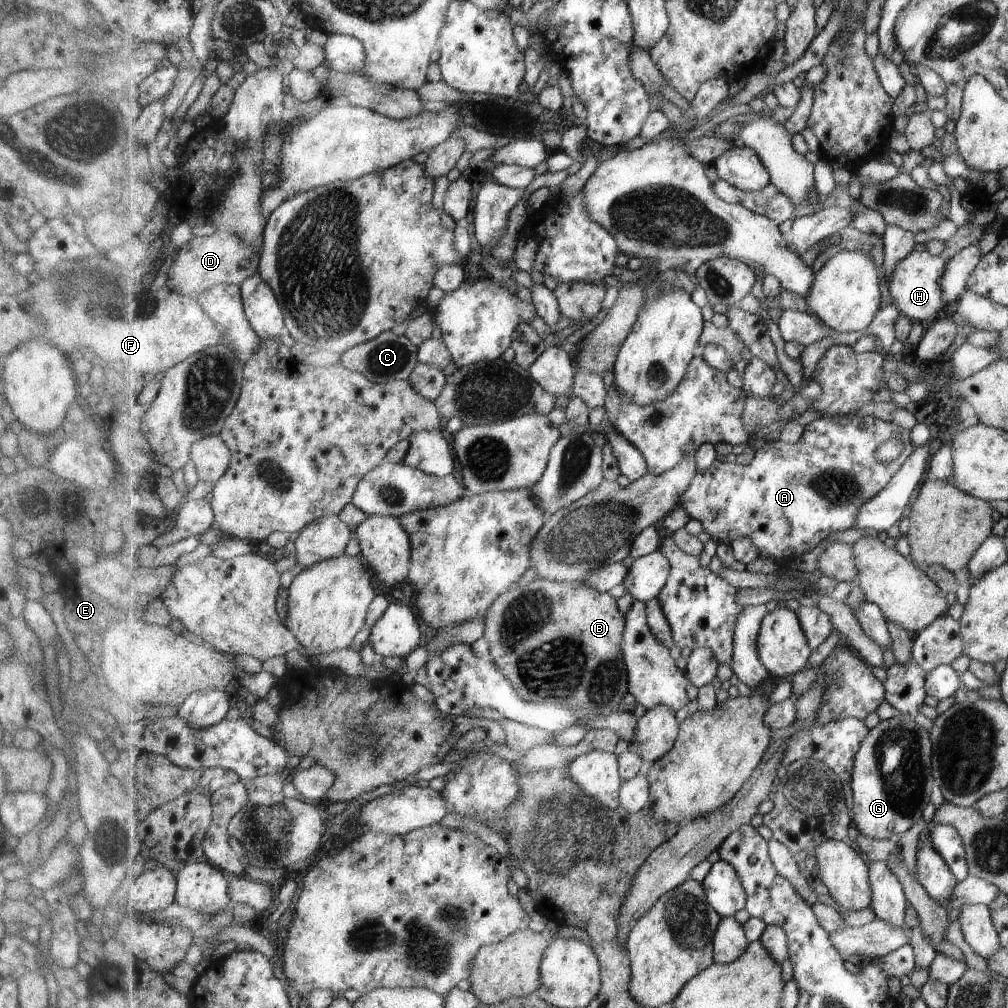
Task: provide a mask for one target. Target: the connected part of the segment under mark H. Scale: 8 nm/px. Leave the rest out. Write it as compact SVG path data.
M915 250L902 260L897 270L891 277L889 293L892 297L892 304L900 311L909 316L914 322L921 322L930 325L937 321L939 316L945 312L945 298L940 285L943 274L947 270L949 260L942 255L930 254L927 250Z

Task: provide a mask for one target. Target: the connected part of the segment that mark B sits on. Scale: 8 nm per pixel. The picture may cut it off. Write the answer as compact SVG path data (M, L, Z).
M535 578L535 580L527 586L514 586L512 589L506 591L502 596L499 596L486 617L485 636L489 640L491 659L499 666L499 670L511 680L511 684L517 688L519 696L527 702L535 703L552 703L558 702L572 705L576 708L583 708L587 712L593 712L593 714L603 714L603 716L609 716L611 712L615 710L624 709L623 696L628 693L628 670L623 656L622 643L623 632L626 628L626 615L619 612L619 606L617 606L617 600L611 596L611 594L599 592L595 588L591 588L589 584L585 582L572 582L572 581L553 581L543 578Z

